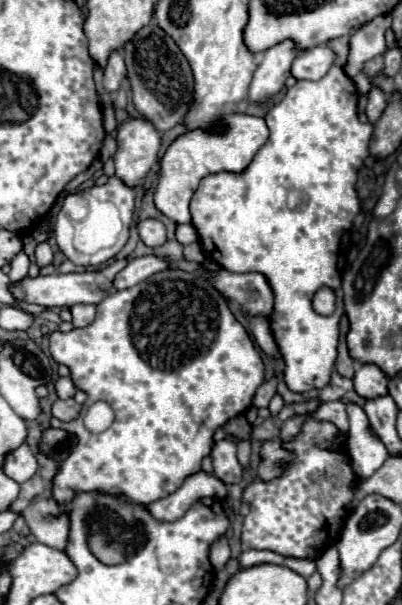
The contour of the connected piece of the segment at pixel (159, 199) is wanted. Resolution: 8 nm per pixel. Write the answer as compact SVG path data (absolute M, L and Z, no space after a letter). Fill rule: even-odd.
M230 114L222 118L222 124L224 124L222 134L192 130L178 136L178 140L170 144L162 158L160 178L154 192L154 204L162 214L166 214L176 224L188 224L192 220L190 200L202 178L218 172L242 172L244 168L248 168L256 152L266 144L270 136L266 120L258 116Z

